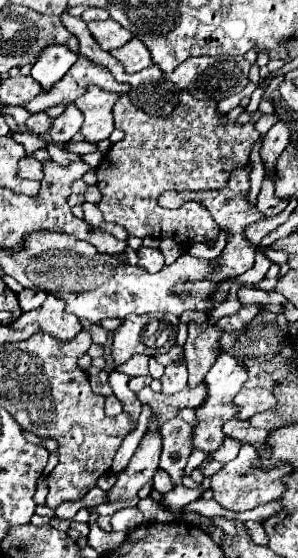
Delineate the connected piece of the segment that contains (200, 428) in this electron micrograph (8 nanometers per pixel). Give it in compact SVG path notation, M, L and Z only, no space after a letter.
M221 353L217 357L217 363L211 367L211 371L205 375L204 382L207 385L207 399L203 405L199 405L195 409L195 417L197 417L197 423L193 425L193 433L191 433L191 443L193 443L193 449L199 449L199 443L201 445L217 445L217 443L223 443L223 425L225 421L235 416L237 407L233 405L232 401L235 397L235 393L243 387L243 383L247 381L247 367L237 361L233 355L229 353Z

